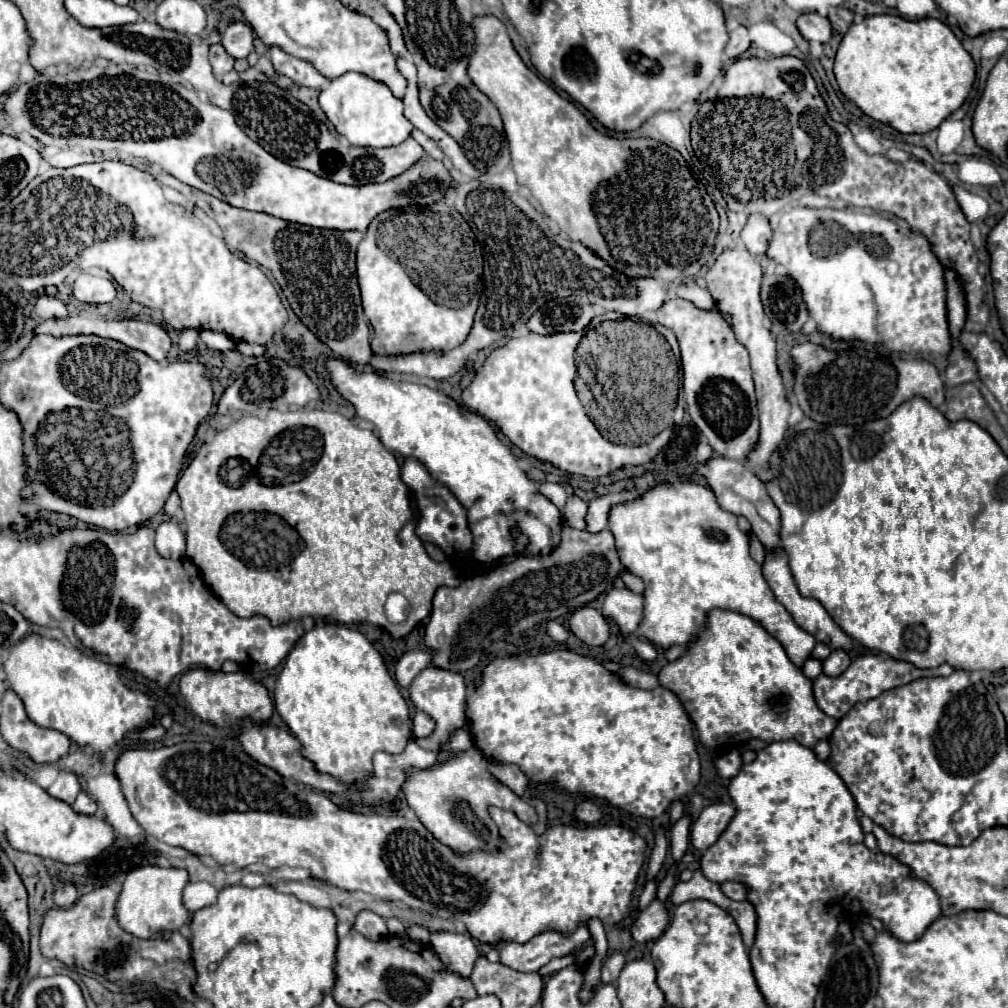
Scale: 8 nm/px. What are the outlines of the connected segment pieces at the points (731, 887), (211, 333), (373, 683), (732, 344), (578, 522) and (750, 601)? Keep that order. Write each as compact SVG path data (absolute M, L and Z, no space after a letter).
M724 882L722 884L722 892L732 898L732 900L746 900L748 896L748 886L740 884L740 882Z
M200 330L198 336L202 338L202 342L212 348L212 350L222 350L222 352L228 352L228 350L234 350L236 348L236 340L232 340L228 334L224 332L216 332L216 330Z
M322 624L306 632L286 658L286 664L276 680L274 704L280 718L300 742L300 752L320 774L328 774L342 784L360 786L372 776L372 756L382 750L402 754L412 738L412 718L398 684L388 674L378 650L358 632L338 624Z
M674 298L658 310L658 322L668 326L680 344L682 384L698 430L708 438L712 450L724 458L744 460L758 440L758 410L750 354L742 346L718 310L700 310L692 302Z
M568 498L568 502L566 502L566 508L562 510L562 516L564 516L564 522L566 522L566 526L570 526L570 528L578 528L578 530L582 530L584 526L586 526L586 522L584 522L584 514L586 514L586 502L578 502L578 498Z
M692 480L658 482L654 486L648 486L646 490L640 490L634 500L612 506L608 514L608 526L614 534L622 566L626 566L646 584L644 620L636 630L640 636L646 636L660 648L668 648L672 644L688 644L690 638L704 630L708 610L724 608L750 616L784 646L788 658L798 668L804 666L812 648L816 646L814 636L796 626L786 608L774 598L774 592L762 576L762 566L758 566L758 562L754 562L750 556L750 536L738 530L736 516L720 508L716 494L708 486L696 484Z

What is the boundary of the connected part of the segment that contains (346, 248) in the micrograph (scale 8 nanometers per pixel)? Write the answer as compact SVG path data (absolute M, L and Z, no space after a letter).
M176 180L176 190L182 192L198 208L218 222L224 242L246 258L268 268L288 298L294 314L308 326L336 356L366 366L372 350L368 348L370 328L360 304L356 282L356 246L364 234L358 230L326 230L294 222L286 222L268 214L234 208L210 194L194 190Z

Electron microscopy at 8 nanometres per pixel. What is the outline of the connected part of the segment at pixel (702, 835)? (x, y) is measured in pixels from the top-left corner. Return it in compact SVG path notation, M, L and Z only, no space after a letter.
M712 804L702 810L698 820L692 824L690 840L696 850L710 848L718 836L724 832L728 822L734 816L734 806L730 804Z

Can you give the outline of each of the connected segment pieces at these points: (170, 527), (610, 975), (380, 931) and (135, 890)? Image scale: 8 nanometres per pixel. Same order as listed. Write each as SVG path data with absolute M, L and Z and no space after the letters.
M174 520L162 522L156 528L156 550L160 556L170 560L180 560L186 556L186 536Z
M620 952L608 954L608 958L606 958L604 966L602 966L602 984L614 984L618 980L624 964L626 964L626 960L624 960L624 956Z
M364 910L364 912L358 914L358 918L356 918L356 922L354 922L354 928L356 928L362 936L366 936L366 938L370 938L370 940L378 940L378 938L386 938L386 936L388 936L386 922L384 922L378 914L368 912L368 910Z
M140 866L132 872L128 872L122 892L116 900L116 916L118 924L124 930L130 930L130 934L138 938L154 938L154 934L160 934L162 930L178 930L182 924L188 924L190 916L186 908L182 906L182 888L188 882L188 872L184 868L160 868L160 866Z

